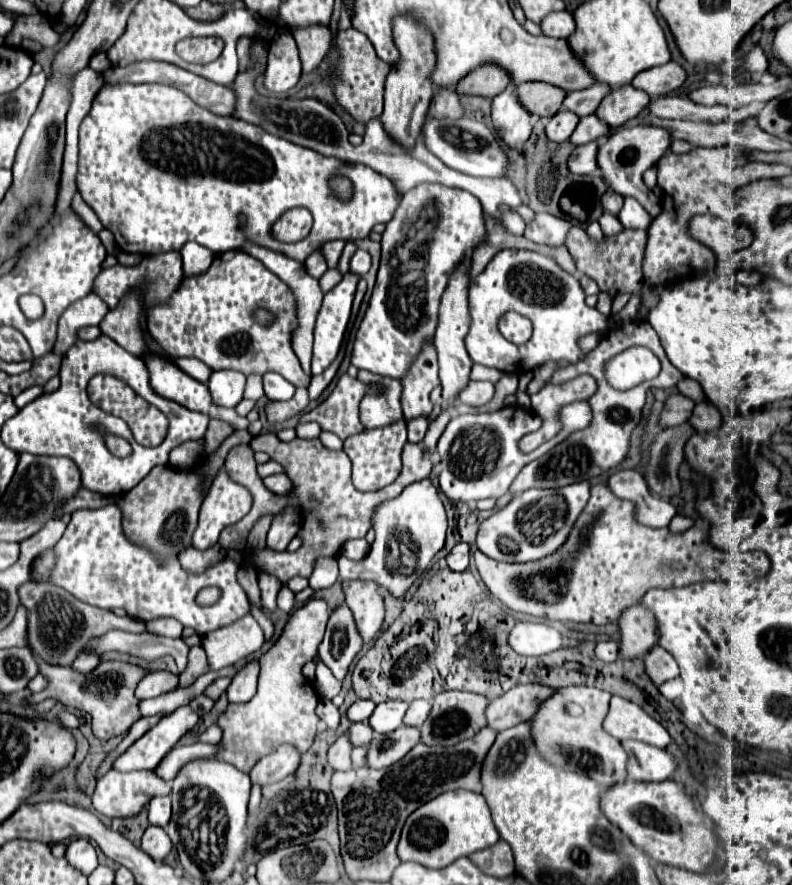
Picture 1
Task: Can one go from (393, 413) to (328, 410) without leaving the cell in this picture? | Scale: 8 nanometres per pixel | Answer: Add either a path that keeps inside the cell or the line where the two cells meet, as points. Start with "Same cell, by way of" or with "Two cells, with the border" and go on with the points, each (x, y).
Two cells, with the border (357, 376), (365, 383), (378, 384), (381, 387), (379, 395), (364, 396), (361, 401), (359, 419), (363, 424), (364, 430)

